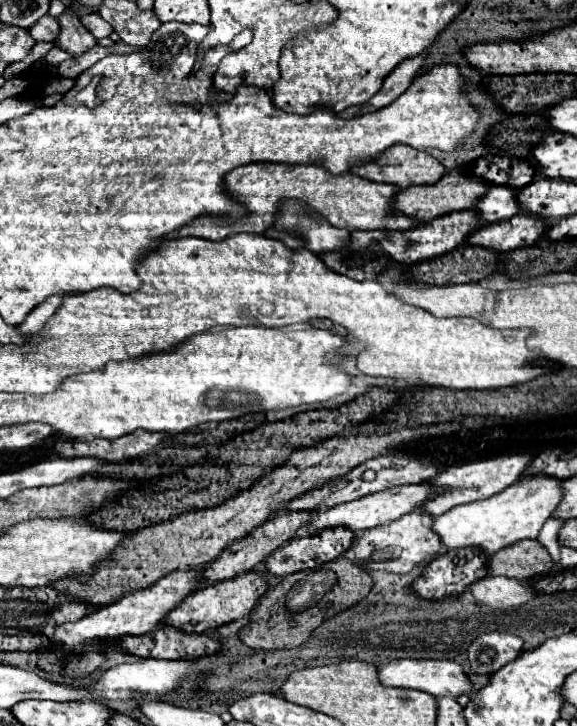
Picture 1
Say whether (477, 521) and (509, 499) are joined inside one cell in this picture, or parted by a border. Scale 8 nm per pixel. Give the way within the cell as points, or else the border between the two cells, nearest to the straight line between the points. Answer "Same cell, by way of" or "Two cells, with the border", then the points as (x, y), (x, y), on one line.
Same cell, by way of (496, 512)

